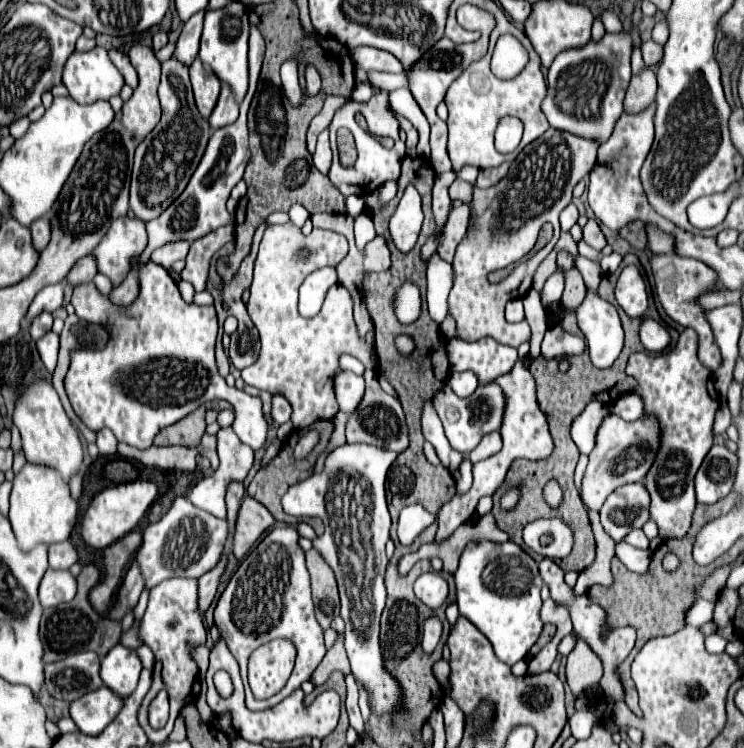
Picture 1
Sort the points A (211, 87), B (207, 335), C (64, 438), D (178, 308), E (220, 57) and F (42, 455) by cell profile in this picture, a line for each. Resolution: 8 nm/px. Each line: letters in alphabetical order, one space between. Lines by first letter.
A
B D
C F
E

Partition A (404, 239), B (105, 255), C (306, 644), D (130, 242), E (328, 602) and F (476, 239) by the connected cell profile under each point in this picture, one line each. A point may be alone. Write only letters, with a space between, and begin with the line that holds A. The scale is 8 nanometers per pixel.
A
B D
C
E
F

